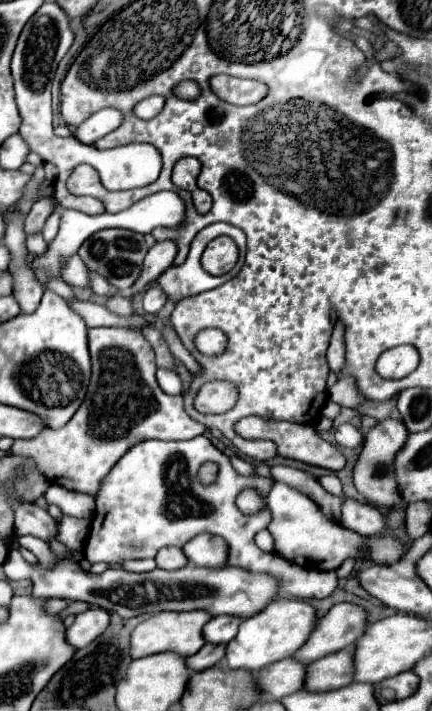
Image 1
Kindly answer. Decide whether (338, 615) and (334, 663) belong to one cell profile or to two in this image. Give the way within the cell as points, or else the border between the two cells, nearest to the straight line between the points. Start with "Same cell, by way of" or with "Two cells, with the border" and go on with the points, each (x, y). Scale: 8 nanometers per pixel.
Two cells, with the border (306, 665), (312, 664), (313, 662), (315, 662), (315, 660), (319, 660), (319, 658), (324, 658), (329, 654), (339, 652), (339, 650), (351, 650)

